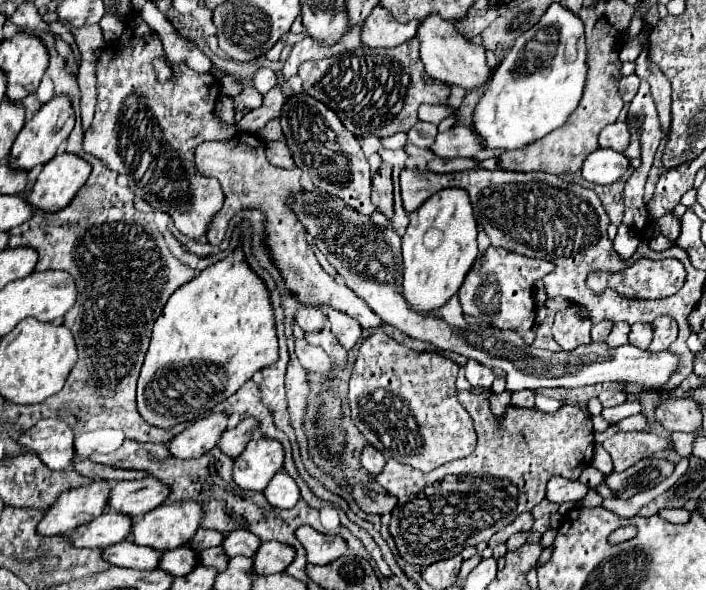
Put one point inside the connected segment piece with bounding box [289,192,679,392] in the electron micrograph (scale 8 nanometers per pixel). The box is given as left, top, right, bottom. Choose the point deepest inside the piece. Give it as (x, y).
(368, 256)

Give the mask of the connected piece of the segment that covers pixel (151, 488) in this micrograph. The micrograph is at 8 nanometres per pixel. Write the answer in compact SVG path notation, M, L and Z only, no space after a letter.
M147 476L141 480L115 482L109 498L109 508L129 516L139 516L151 512L163 502L167 502L167 486L163 486L163 482L157 478Z

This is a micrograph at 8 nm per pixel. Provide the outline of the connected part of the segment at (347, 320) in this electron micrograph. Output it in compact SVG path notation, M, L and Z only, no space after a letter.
M329 308L327 318L329 318L329 324L331 324L331 332L339 340L339 344L345 350L353 350L355 344L359 342L359 338L363 336L363 328L359 326L359 322L355 318L335 310L335 308Z

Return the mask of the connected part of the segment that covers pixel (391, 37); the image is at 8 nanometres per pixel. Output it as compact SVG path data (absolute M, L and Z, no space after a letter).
M375 6L363 24L361 40L371 48L395 48L417 34L419 20L395 22L391 12L383 6Z

